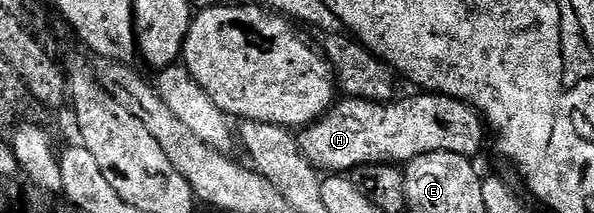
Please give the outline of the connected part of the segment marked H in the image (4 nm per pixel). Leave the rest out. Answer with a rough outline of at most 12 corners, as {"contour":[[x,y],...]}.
{"contour":[[421,92],[334,101],[300,131],[321,172],[408,164],[476,159],[474,106]]}

